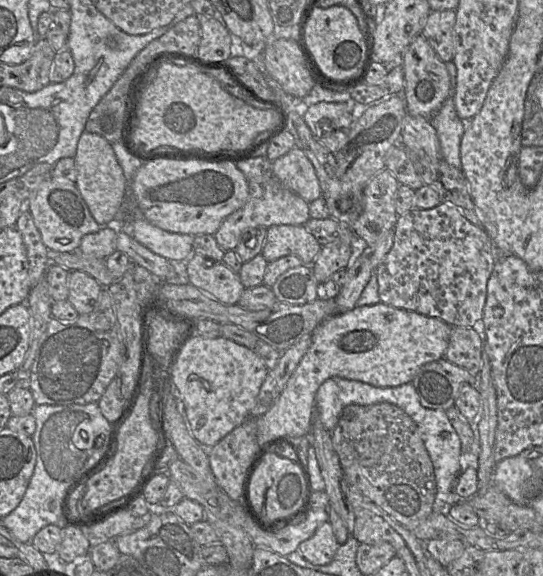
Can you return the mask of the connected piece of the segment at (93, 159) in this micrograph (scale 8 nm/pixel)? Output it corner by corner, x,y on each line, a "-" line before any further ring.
83,132
77,144
75,156
73,157
76,167
75,185
95,221
104,227
114,223
121,205
125,202
128,192
128,182
123,170
118,163
110,142
100,135

